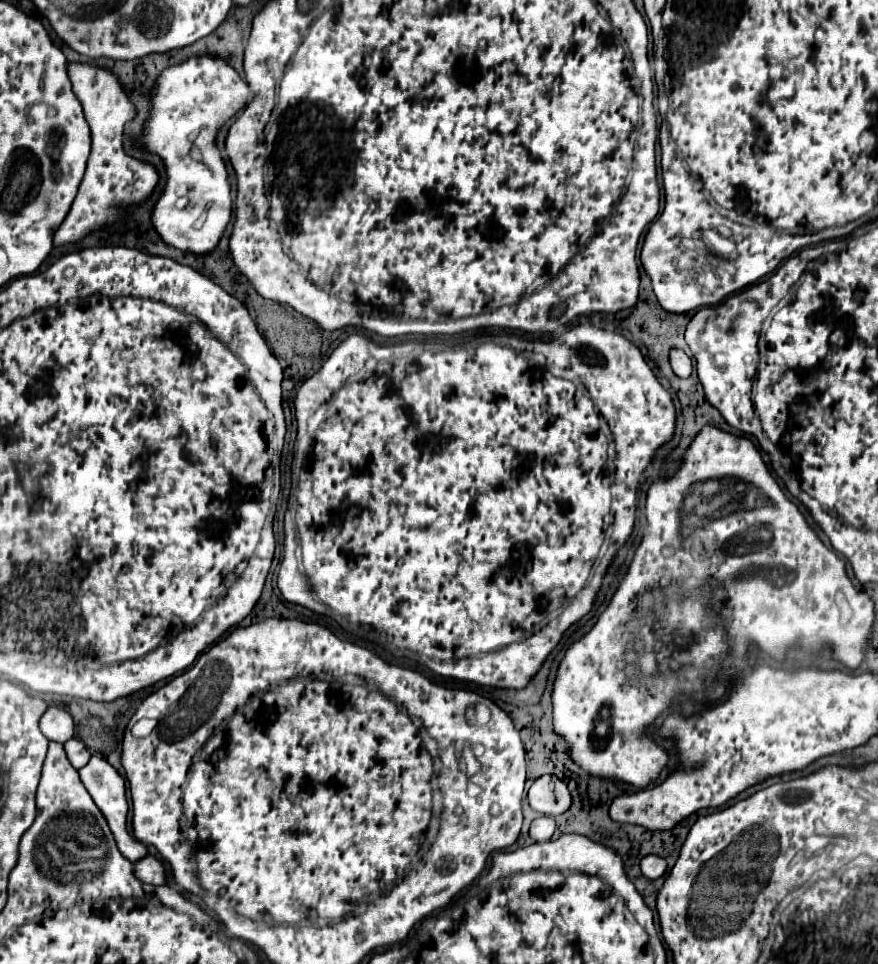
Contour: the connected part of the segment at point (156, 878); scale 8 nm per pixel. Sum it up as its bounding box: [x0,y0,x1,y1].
[135,856,167,886]

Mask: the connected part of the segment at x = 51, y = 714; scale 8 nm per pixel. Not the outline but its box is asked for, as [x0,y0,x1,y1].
[39,706,73,744]

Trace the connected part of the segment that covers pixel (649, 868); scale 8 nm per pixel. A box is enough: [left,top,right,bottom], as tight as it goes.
[641,854,667,880]

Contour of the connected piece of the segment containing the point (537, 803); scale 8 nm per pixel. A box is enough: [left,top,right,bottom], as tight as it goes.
[527,776,571,816]

